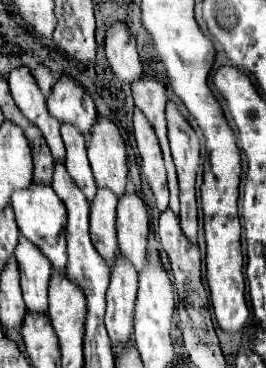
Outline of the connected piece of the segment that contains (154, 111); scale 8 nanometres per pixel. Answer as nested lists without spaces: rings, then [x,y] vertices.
[[[142,76],[140,84],[132,84],[132,96],[134,96],[136,108],[148,118],[148,122],[152,124],[152,128],[158,136],[166,172],[168,172],[170,208],[174,214],[178,214],[178,180],[176,180],[176,170],[174,170],[174,162],[170,156],[168,138],[166,138],[166,102],[168,102],[168,98],[166,98],[164,86],[152,76]]]

